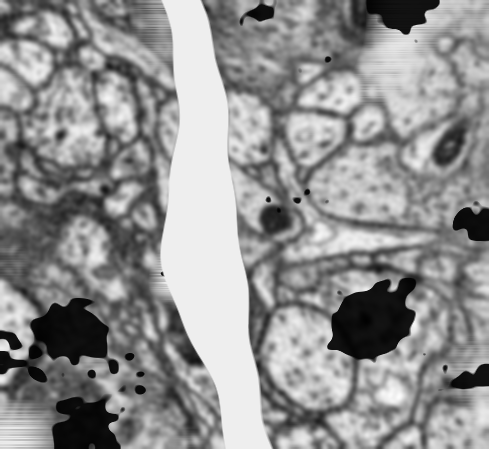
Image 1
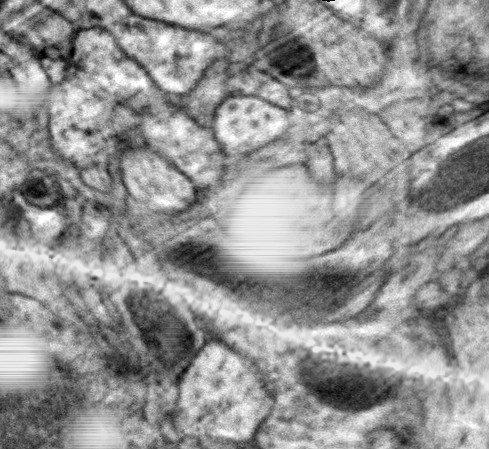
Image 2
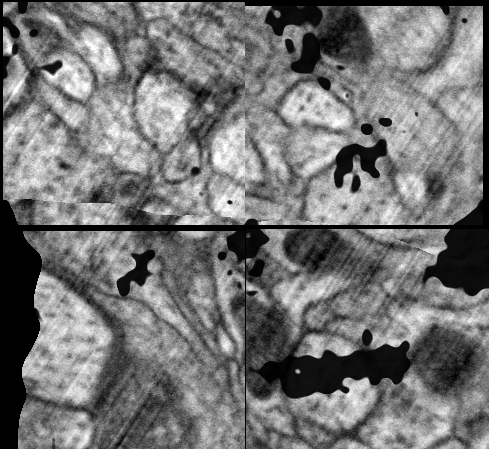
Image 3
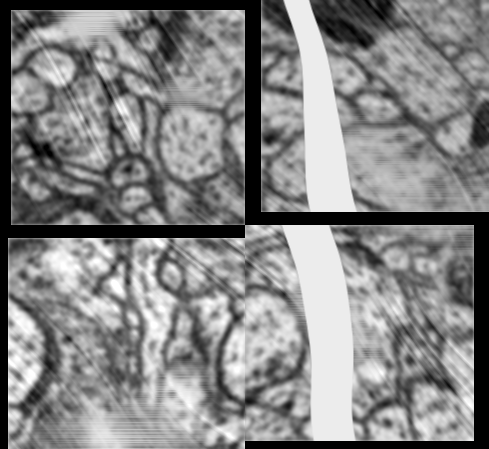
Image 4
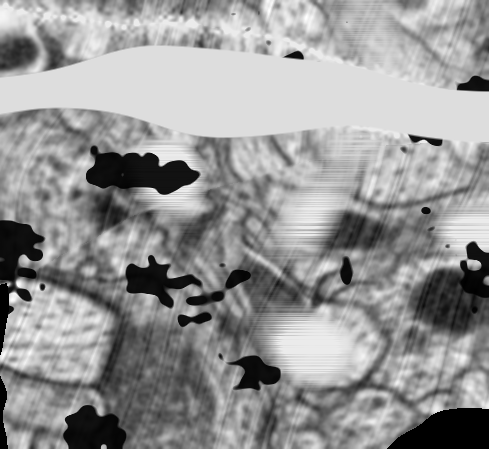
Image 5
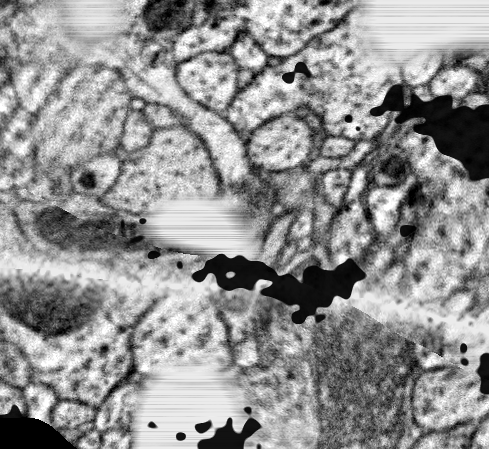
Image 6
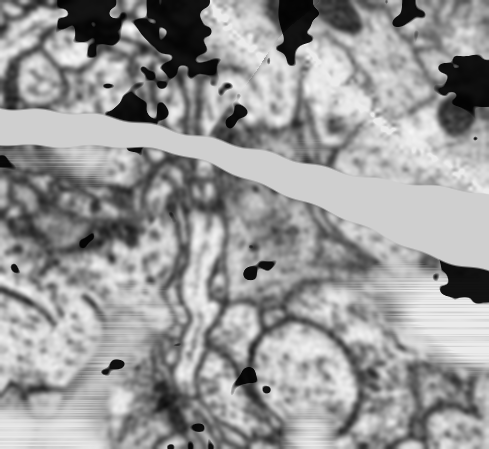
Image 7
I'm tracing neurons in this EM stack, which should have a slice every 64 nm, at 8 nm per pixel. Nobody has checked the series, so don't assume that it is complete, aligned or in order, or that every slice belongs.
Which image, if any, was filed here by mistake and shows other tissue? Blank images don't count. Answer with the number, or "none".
none

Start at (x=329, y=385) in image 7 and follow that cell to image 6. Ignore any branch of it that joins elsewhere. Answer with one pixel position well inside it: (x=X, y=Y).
(x=180, y=342)

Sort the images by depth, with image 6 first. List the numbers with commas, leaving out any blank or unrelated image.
6, 2, 5, 3, 1, 4, 7

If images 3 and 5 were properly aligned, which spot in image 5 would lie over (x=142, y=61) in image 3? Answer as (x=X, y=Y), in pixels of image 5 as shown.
(x=126, y=2)

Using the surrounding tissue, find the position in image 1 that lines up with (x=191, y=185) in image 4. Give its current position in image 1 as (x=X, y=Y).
(x=242, y=164)

